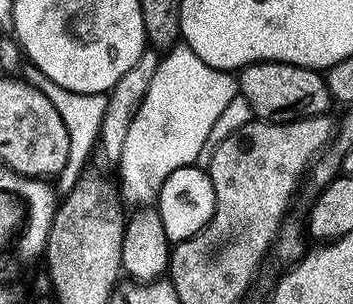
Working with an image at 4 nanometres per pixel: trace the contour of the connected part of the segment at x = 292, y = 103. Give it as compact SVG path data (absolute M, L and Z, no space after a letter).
M261 61L242 68L237 75L237 91L249 101L252 116L284 123L314 115L326 115L333 107L327 80L316 68L289 65L281 61Z

